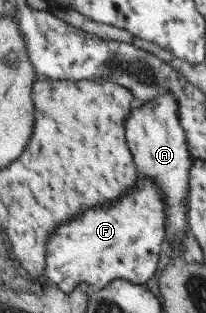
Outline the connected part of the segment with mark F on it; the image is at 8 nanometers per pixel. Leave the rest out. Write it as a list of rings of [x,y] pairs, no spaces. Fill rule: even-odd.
[[[138,174],[134,189],[112,201],[112,205],[84,209],[82,217],[76,215],[72,221],[58,225],[46,241],[43,284],[58,286],[63,293],[69,293],[78,284],[102,289],[114,279],[144,285],[156,271],[160,245],[164,245],[164,197],[154,181]]]

